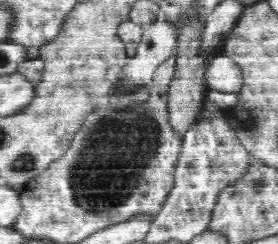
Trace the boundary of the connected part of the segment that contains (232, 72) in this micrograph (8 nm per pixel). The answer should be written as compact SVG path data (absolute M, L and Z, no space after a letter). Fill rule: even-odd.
M220 51L205 65L208 89L239 93L244 86L242 69L225 52Z

